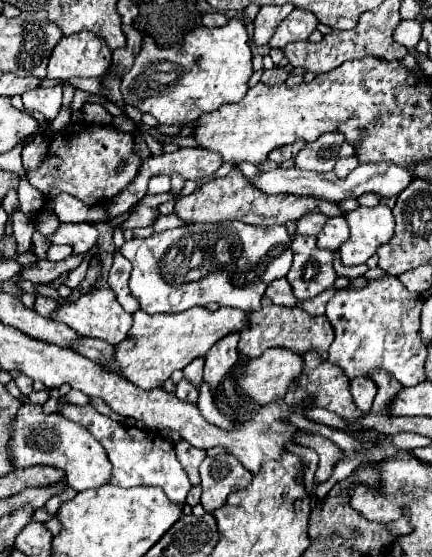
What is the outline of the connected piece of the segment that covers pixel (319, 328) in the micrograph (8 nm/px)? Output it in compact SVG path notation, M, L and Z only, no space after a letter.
M263 297L261 305L263 307L259 311L247 313L247 327L241 331L241 339L237 345L239 355L259 357L259 353L263 353L265 349L283 347L283 349L289 349L293 353L305 353L309 349L317 349L321 353L321 357L327 359L327 349L333 341L333 329L331 329L331 323L327 321L325 315L313 317L299 307L293 307L293 309L279 307L279 305L273 305L267 297Z

